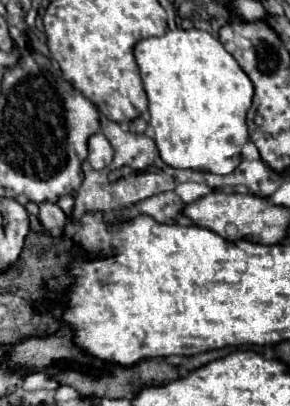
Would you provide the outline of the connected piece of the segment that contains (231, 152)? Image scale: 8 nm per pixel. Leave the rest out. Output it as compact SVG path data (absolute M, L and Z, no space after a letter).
M170 30L160 38L144 38L134 46L134 58L138 62L140 68L140 76L142 76L142 84L144 90L148 94L148 104L150 104L150 126L154 128L154 142L160 150L162 160L172 166L172 168L190 168L190 170L200 170L200 172L212 172L212 174L230 174L238 164L240 164L240 148L248 142L248 126L246 126L246 112L252 104L252 96L254 96L254 86L250 82L250 78L244 74L244 70L238 66L238 62L232 58L232 54L226 52L226 48L222 46L222 42L214 36L210 36L204 30Z

